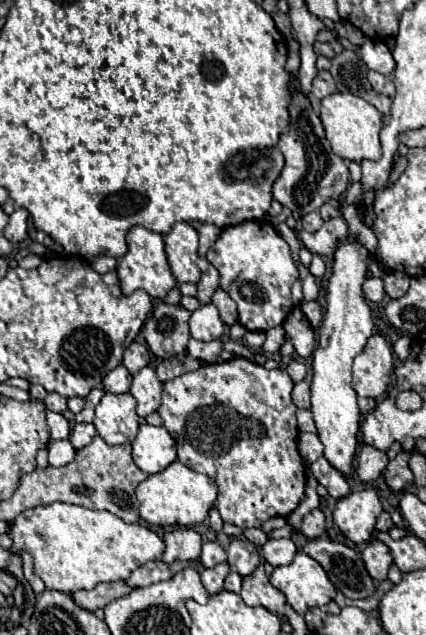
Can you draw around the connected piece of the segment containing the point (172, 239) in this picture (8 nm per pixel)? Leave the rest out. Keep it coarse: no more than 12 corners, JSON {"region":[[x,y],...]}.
{"region":[[176,223],[164,235],[168,265],[182,283],[198,283],[198,233]]}

